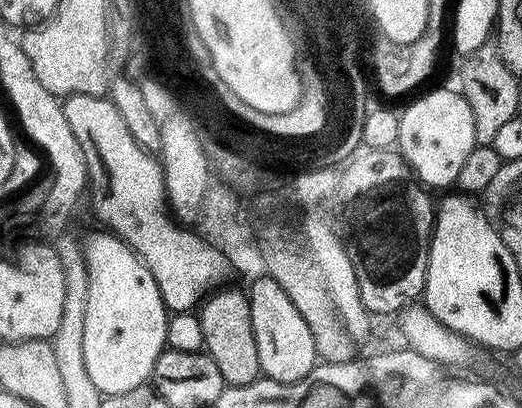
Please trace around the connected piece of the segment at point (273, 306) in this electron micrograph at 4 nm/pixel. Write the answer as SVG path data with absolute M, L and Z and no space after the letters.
M270 276L252 281L249 287L253 337L257 339L257 360L262 377L293 384L309 376L317 364L313 332L309 332L309 324L305 324L301 312L297 312L293 300L285 296L285 288Z

